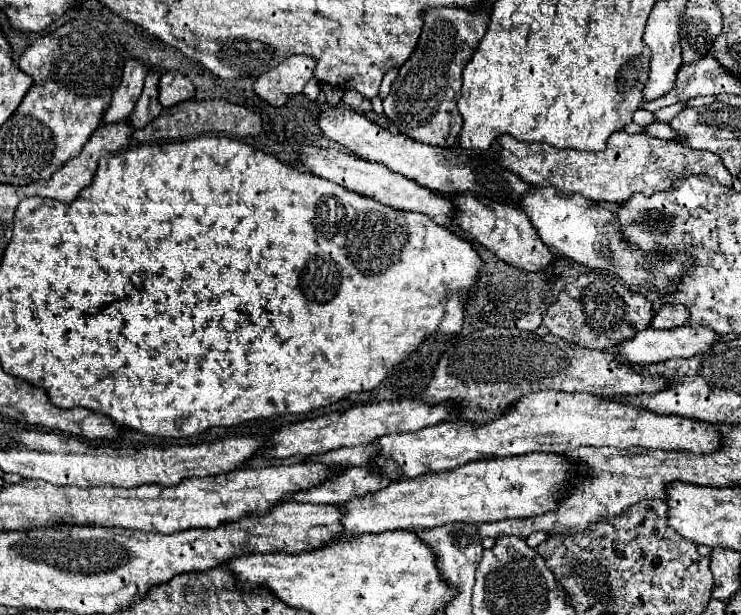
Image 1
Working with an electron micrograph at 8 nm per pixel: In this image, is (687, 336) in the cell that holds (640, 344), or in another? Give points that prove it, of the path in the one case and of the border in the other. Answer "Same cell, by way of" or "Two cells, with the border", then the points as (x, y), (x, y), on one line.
Same cell, by way of (660, 338)

